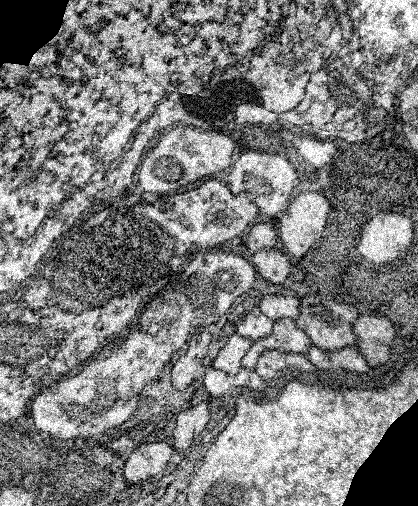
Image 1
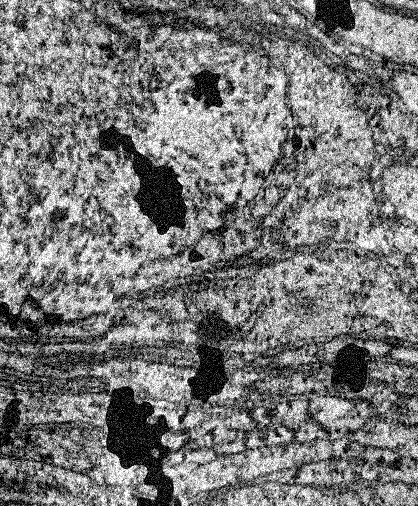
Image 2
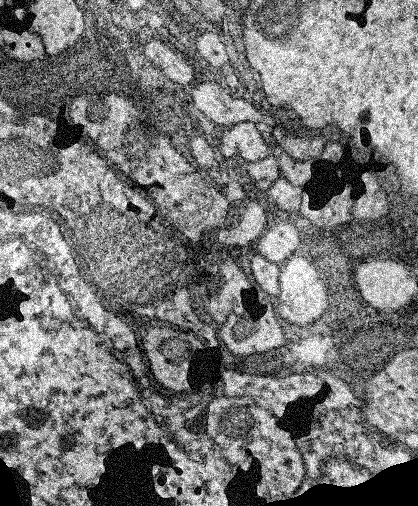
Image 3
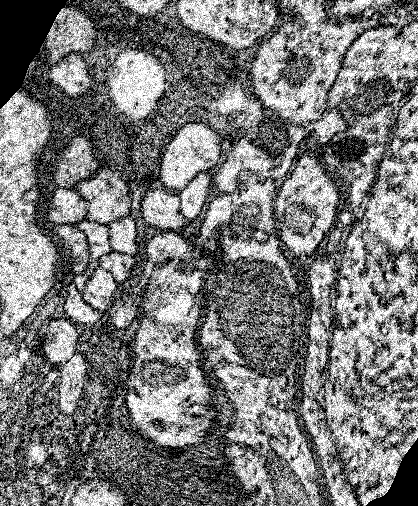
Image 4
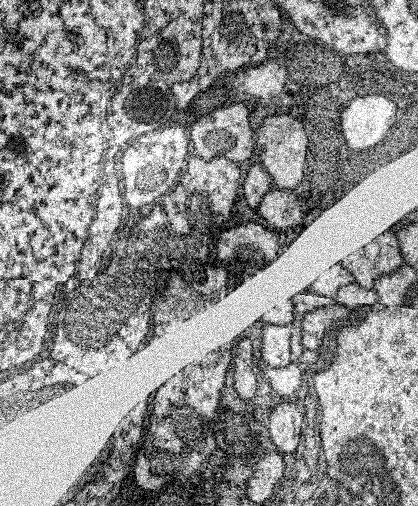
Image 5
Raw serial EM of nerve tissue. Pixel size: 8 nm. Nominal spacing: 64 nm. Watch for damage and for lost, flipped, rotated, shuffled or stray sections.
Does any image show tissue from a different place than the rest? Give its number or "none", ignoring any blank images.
2

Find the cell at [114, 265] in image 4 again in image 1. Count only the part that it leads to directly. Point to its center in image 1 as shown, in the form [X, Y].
[254, 325]

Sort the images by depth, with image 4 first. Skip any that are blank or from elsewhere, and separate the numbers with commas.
4, 3, 5, 1

